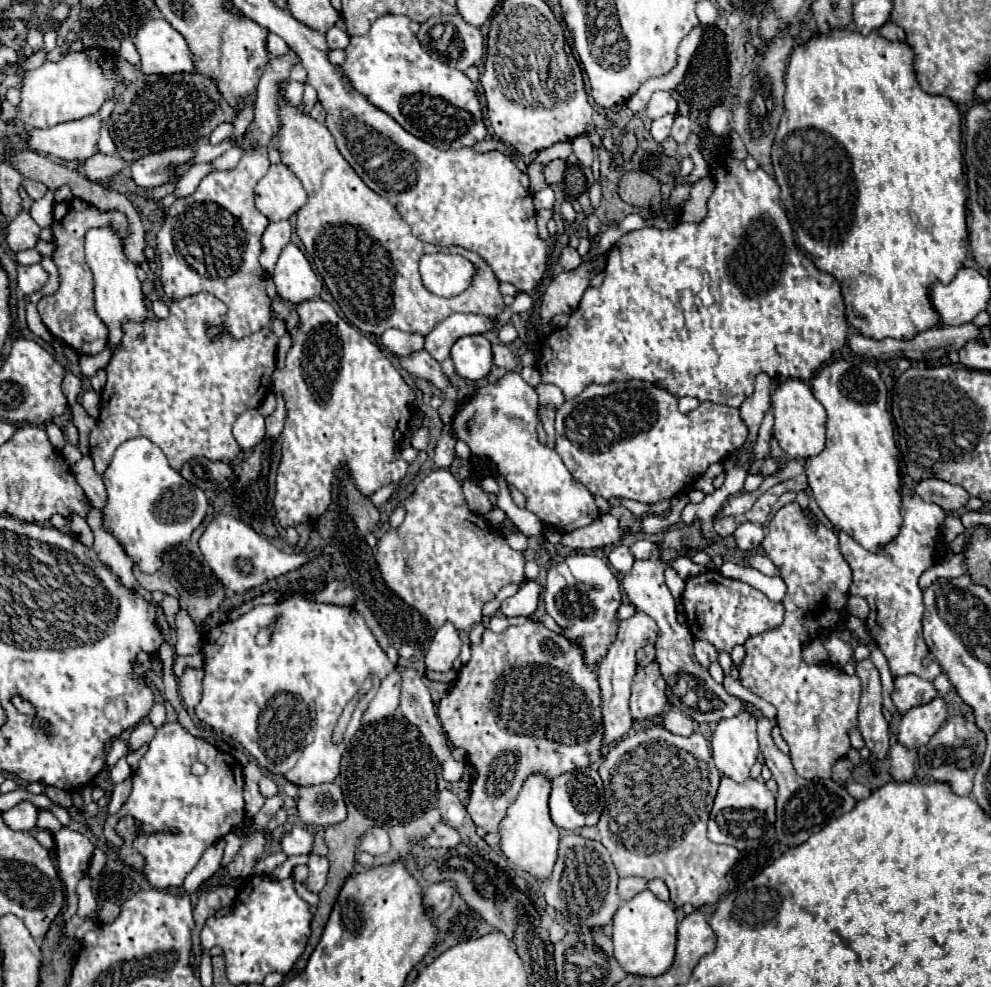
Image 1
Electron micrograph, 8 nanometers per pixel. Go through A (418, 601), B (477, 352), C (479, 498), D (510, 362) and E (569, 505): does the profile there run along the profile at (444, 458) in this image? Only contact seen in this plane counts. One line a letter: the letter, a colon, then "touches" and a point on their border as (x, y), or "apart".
A: touches (442, 468)
B: apart
C: apart
D: apart
E: touches (453, 432)

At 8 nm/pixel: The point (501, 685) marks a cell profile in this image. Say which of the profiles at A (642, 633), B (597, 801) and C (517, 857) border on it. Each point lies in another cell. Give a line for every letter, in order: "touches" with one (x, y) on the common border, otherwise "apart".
A: touches (600, 706)
B: touches (573, 769)
C: touches (518, 793)

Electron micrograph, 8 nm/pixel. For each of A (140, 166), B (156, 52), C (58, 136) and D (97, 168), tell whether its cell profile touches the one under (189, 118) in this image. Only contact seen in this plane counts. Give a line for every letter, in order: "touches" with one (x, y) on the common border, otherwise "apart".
A: touches (161, 150)
B: touches (161, 74)
C: touches (112, 111)
D: touches (121, 157)

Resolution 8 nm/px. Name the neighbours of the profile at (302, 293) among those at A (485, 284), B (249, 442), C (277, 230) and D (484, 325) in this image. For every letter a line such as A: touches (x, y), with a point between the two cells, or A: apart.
A: touches (318, 275)
B: apart
C: touches (277, 258)
D: apart

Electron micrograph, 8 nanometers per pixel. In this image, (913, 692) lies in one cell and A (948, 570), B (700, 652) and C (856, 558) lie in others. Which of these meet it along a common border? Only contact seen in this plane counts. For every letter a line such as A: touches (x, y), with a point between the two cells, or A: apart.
A: apart
B: apart
C: touches (915, 675)

